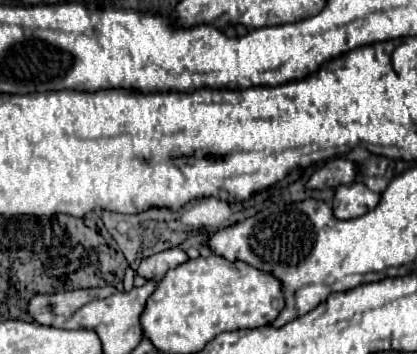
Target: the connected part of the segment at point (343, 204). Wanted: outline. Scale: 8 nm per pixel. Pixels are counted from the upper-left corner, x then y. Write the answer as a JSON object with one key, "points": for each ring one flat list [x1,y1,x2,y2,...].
{"points":[[365,184,339,186,333,198,333,216,337,220,351,220,351,218,363,216,365,212,377,206,379,198,381,196,371,192]]}

